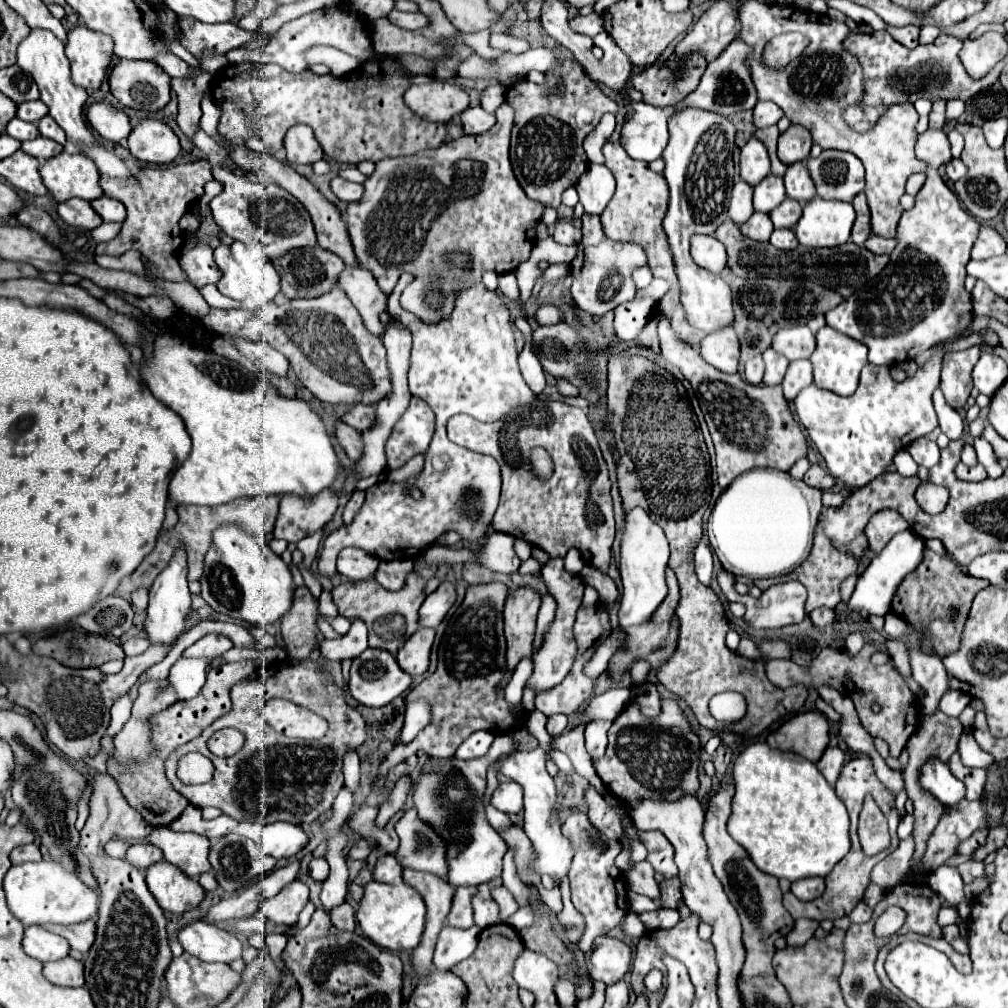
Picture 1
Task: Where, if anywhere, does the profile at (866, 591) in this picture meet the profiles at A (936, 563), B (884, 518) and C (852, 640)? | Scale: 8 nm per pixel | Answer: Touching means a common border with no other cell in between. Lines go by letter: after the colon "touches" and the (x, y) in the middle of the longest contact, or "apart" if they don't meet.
A: touches (912, 570)
B: touches (890, 540)
C: apart

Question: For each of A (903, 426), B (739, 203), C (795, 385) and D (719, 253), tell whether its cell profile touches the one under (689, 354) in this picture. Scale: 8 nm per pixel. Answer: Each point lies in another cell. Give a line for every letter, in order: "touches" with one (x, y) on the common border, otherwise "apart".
A: touches (795, 415)
B: apart
C: touches (784, 396)
D: apart

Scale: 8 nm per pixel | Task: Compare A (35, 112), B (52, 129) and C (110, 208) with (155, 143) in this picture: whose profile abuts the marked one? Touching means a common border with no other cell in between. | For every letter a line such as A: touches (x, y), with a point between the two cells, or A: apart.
A: apart
B: apart
C: apart

